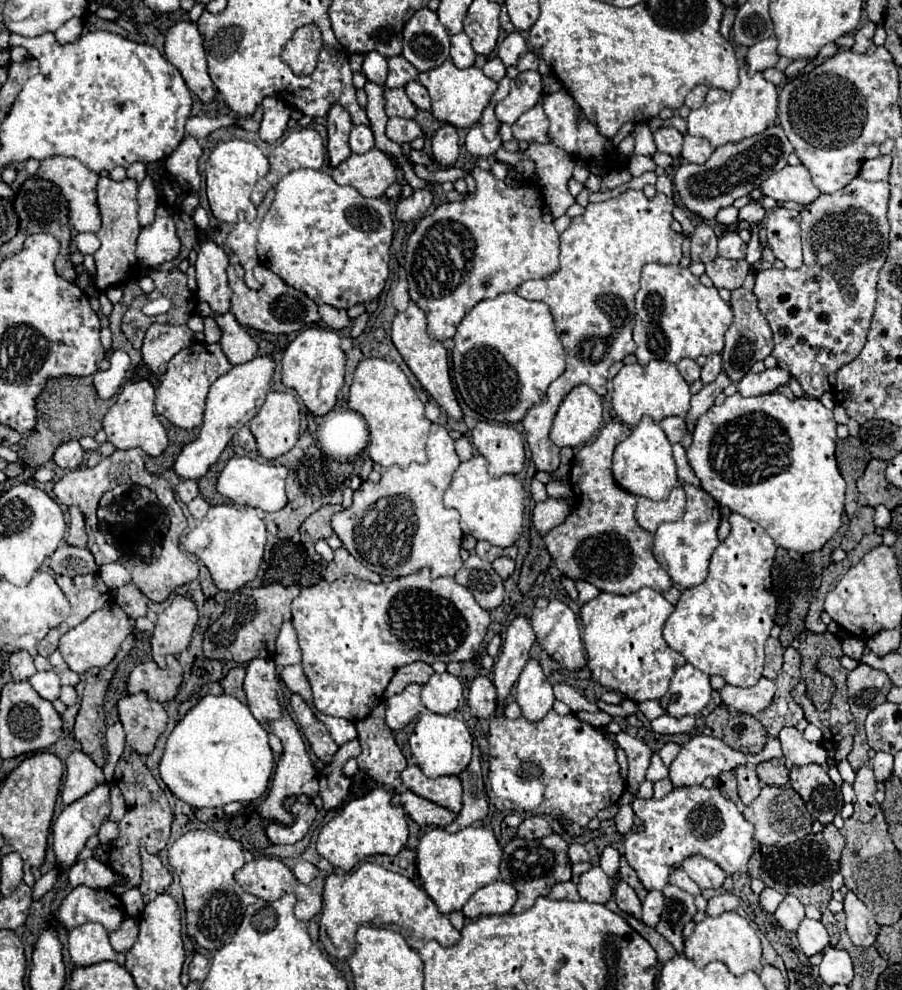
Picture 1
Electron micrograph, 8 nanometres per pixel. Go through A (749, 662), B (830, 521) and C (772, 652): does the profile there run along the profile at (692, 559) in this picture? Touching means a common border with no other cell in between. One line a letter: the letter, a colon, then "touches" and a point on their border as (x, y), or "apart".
A: touches (707, 569)
B: touches (709, 495)
C: apart

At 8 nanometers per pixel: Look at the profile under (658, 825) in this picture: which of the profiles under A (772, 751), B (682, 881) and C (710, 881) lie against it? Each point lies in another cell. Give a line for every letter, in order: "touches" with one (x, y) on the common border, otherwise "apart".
A: touches (688, 785)
B: touches (671, 873)
C: touches (706, 858)

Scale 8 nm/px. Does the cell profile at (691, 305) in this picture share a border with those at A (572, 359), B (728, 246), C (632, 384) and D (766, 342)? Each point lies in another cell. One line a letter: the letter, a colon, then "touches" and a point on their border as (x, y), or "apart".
A: touches (637, 292)
B: apart
C: touches (657, 359)
D: touches (728, 327)

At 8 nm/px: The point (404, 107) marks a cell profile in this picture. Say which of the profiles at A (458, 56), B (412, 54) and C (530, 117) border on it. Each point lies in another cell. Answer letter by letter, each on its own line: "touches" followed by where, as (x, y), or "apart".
A: apart
B: apart
C: apart

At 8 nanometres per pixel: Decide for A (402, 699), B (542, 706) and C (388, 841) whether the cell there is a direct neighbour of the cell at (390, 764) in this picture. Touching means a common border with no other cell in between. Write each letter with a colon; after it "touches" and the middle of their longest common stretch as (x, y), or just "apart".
A: touches (384, 717)
B: apart
C: touches (385, 787)

